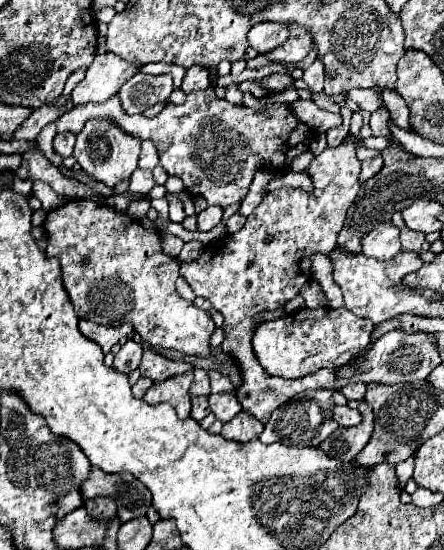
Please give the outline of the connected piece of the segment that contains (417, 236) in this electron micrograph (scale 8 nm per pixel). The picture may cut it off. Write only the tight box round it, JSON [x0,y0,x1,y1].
[400,228,424,252]

